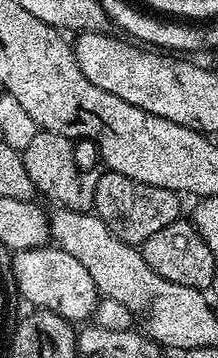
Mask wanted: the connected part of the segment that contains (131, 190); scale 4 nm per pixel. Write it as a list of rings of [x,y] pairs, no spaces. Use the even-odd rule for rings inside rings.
[[[106,170],[103,173],[103,176],[99,175],[94,181],[93,211],[110,227],[112,234],[116,234],[116,238],[141,246],[145,240],[152,238],[152,234],[164,230],[164,226],[172,226],[172,222],[176,222],[183,215],[183,197],[179,193],[168,190],[164,186],[148,186],[144,182],[136,182],[119,172]]]

